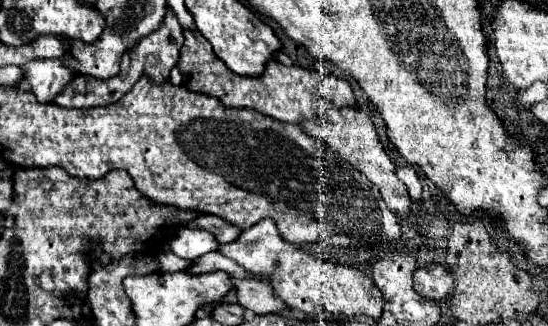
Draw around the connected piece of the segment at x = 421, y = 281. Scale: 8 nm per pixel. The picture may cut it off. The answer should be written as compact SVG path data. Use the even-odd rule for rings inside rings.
M424 265L414 271L414 289L426 299L442 299L452 289L452 275L442 265ZM440 287L440 291L438 291Z

